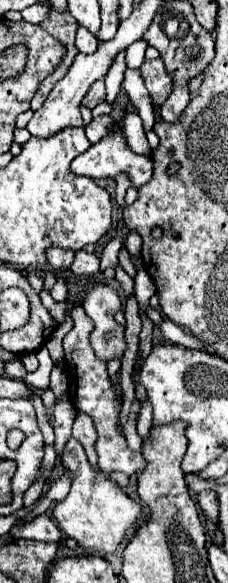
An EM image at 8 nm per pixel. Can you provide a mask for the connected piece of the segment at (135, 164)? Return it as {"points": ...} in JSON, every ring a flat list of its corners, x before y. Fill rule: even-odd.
{"points":[[125,115,115,123,111,133,107,133,101,141,93,143,85,153,81,153,79,157,73,159,73,163,71,163,73,173,95,177,95,179,99,179,99,177,103,177,103,179,117,179,117,175,125,173,125,175,129,175,131,185,135,185,135,187,141,187,141,185,151,181,151,177,153,177,153,163,151,163,151,159,147,155,137,155,137,153,131,151,131,147,127,143,127,137,123,133,123,119,125,119]]}

